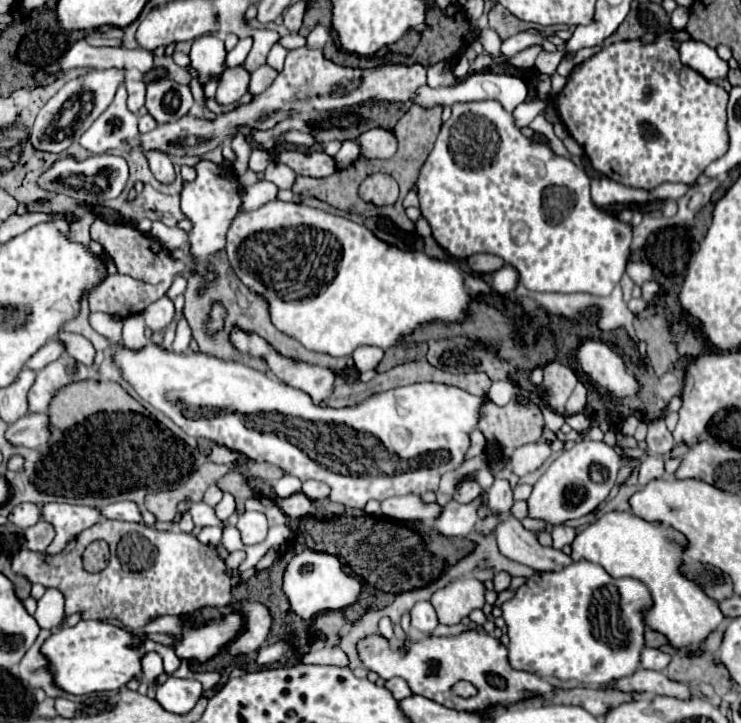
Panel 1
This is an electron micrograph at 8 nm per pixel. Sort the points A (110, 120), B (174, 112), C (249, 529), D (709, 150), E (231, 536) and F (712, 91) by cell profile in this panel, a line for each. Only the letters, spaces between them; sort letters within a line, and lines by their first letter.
A
B
C
D F
E

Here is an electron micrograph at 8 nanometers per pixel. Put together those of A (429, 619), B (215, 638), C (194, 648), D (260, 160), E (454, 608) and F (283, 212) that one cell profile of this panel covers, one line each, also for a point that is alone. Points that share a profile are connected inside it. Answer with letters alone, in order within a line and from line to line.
A
B C
D
E
F

